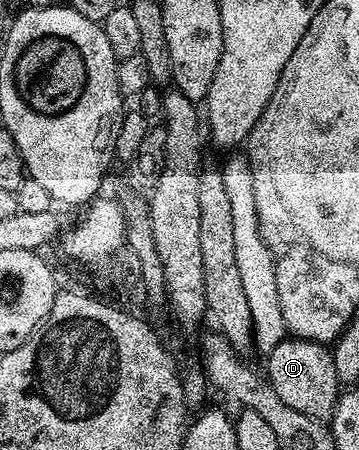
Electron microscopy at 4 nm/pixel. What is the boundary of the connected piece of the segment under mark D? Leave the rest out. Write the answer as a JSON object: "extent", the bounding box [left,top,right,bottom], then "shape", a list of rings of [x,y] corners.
{"extent":[266,336,342,421],"shape":[[[289,336],[266,355],[266,361],[268,382],[282,403],[294,407],[294,411],[302,411],[302,415],[310,415],[316,421],[331,418],[342,392],[342,383],[338,379],[338,371],[334,371],[332,351],[327,344]]]}

